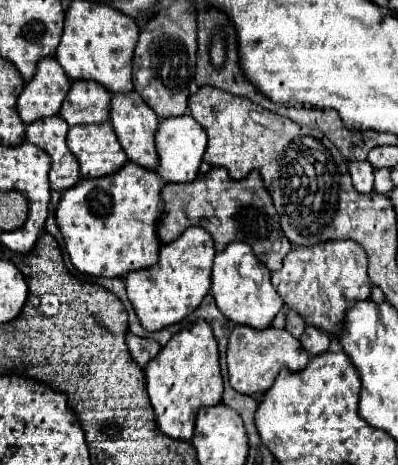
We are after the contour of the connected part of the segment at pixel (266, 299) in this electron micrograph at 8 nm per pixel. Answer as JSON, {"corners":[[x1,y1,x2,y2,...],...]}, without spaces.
{"corners":[[233,241,231,245,227,245,227,249,223,253,217,253,215,263,213,263,211,293,217,301,219,311,227,319,231,319,233,323,247,325,247,327,253,327,253,329,267,329,267,327,271,327,271,321,275,319,275,315,283,307,283,301,275,293,269,277,263,279,261,287,257,287,251,279,245,279,245,277,239,275,239,261,245,253,251,253,251,247,247,243,241,243,241,241]]}

